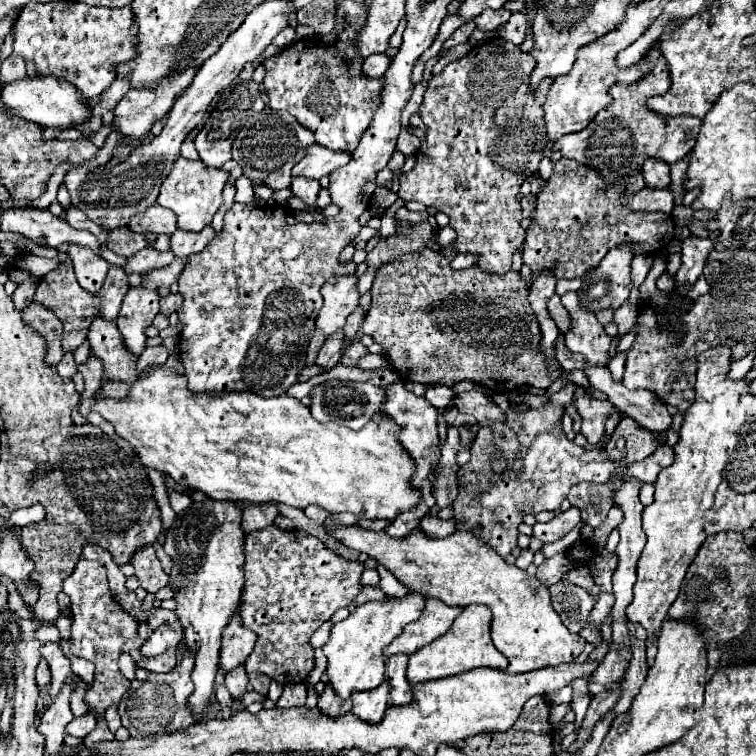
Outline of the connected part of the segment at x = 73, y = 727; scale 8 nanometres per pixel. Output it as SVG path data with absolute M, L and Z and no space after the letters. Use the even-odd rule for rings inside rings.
M91 713L83 715L83 717L77 717L73 719L69 725L67 725L67 733L73 735L73 737L79 737L79 739L85 739L93 729L95 729L95 717Z

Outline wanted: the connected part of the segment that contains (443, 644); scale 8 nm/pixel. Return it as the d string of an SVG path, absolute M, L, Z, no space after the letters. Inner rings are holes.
M469 605L463 609L463 613L453 621L449 631L441 635L439 639L423 645L419 651L415 651L409 657L407 665L407 679L411 685L443 679L455 673L463 673L477 667L493 667L493 669L507 669L507 659L503 653L499 653L491 643L491 613L483 605Z

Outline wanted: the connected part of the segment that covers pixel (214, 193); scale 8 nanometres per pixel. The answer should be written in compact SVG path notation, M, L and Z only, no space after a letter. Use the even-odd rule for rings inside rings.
M179 157L175 161L173 171L169 173L169 177L163 181L157 203L165 209L171 209L177 217L177 227L183 231L201 231L203 227L207 227L213 219L213 215L221 209L223 205L223 187L229 179L229 173L223 169L211 169L211 167L203 167L203 161L187 161L183 157Z

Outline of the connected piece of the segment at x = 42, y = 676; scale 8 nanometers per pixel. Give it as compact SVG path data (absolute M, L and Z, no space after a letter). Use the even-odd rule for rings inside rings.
M41 659L39 667L37 667L37 685L45 687L45 685L49 685L49 681L51 681L51 671L47 667L47 661Z

